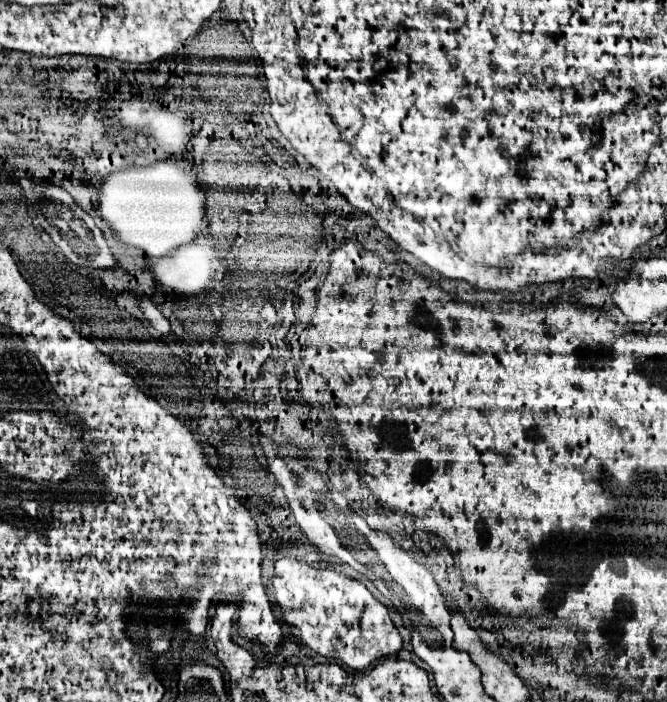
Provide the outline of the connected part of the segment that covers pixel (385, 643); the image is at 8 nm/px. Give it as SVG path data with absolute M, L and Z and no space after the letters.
M281 558L275 564L275 576L273 576L273 590L275 590L275 602L282 610L283 618L301 630L301 640L319 656L341 662L351 670L365 670L373 662L395 658L395 654L401 650L401 634L392 622L389 609L385 604L375 600L371 592L357 580L351 580L343 574L337 574L333 570L315 570L309 568L297 560Z

